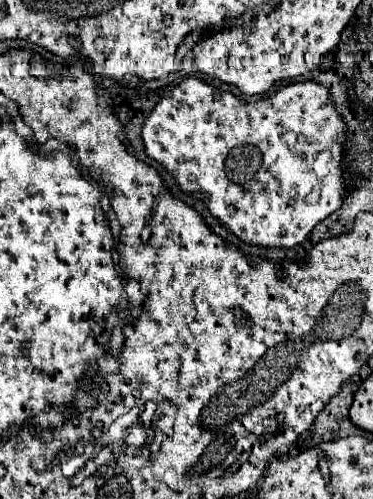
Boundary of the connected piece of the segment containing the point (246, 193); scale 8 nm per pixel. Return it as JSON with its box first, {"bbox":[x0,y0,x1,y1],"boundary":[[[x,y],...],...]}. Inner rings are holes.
{"bbox":[143,77,355,247],"boundary":[[[189,77],[183,83],[175,85],[151,111],[151,115],[145,119],[143,123],[143,143],[145,143],[145,153],[163,163],[165,169],[177,179],[179,187],[185,193],[191,193],[193,197],[199,197],[211,211],[211,215],[215,215],[231,233],[235,233],[237,237],[241,237],[245,243],[255,243],[255,245],[265,245],[265,247],[293,247],[303,243],[311,229],[323,221],[327,215],[331,215],[333,211],[337,211],[343,205],[343,199],[349,193],[349,187],[355,183],[355,179],[351,175],[345,175],[341,163],[345,159],[345,145],[347,145],[347,123],[343,121],[343,117],[337,113],[335,103],[331,101],[331,93],[329,89],[325,89],[323,85],[315,83],[315,81],[299,81],[299,83],[289,83],[283,85],[281,89],[277,89],[273,95],[259,99],[255,103],[243,103],[241,99],[237,99],[235,95],[215,95],[217,89],[197,77]]]}

